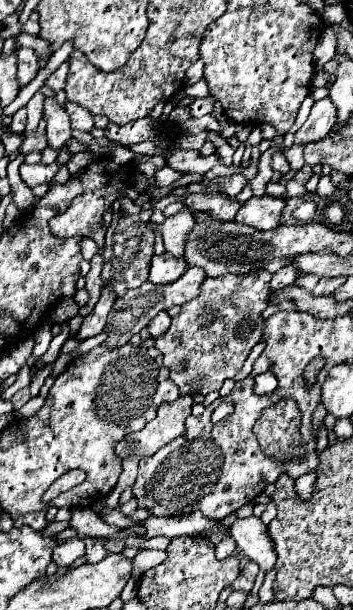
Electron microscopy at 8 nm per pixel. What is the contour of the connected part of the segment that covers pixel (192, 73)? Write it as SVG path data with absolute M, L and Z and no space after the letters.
M202 59L194 61L194 65L186 69L186 85L194 85L196 81L200 81L202 79L202 69L204 69Z

